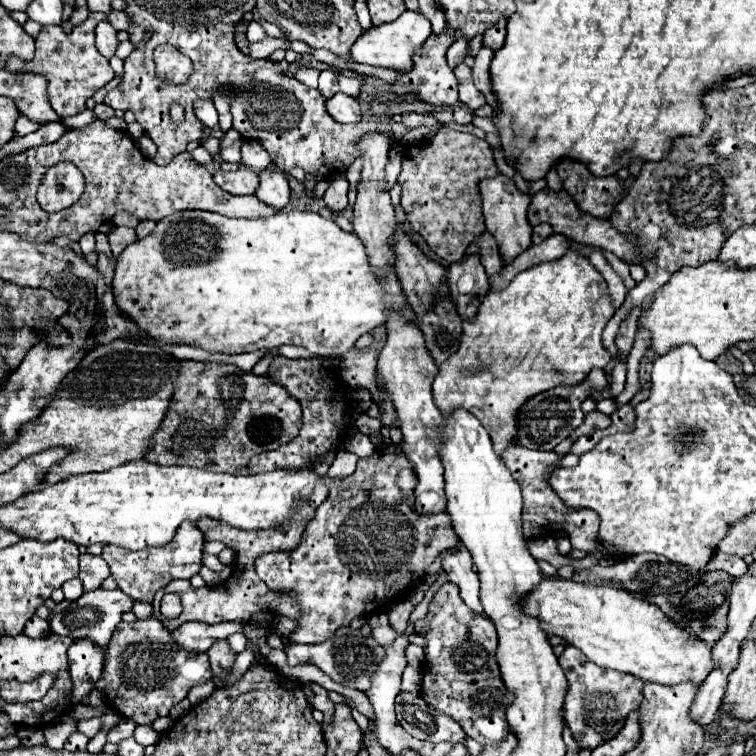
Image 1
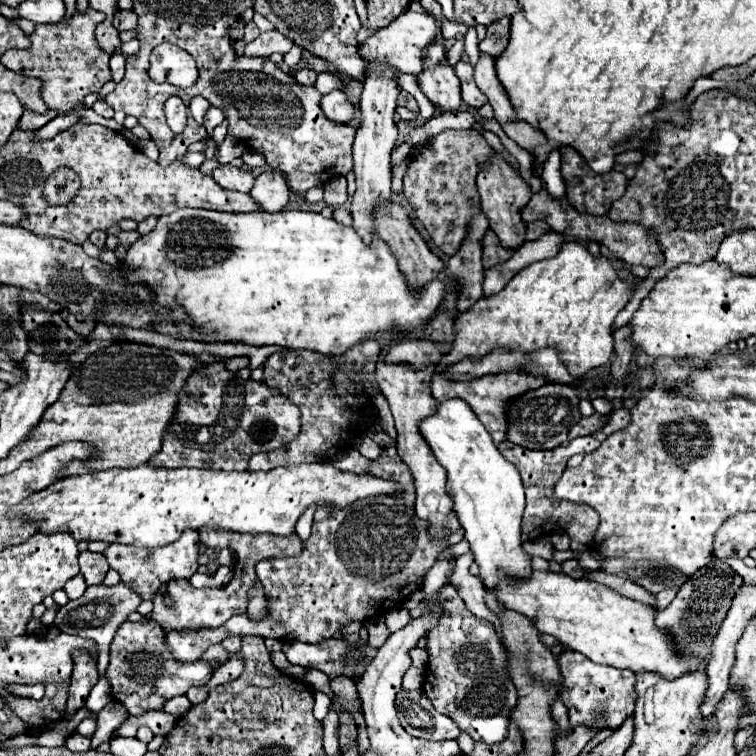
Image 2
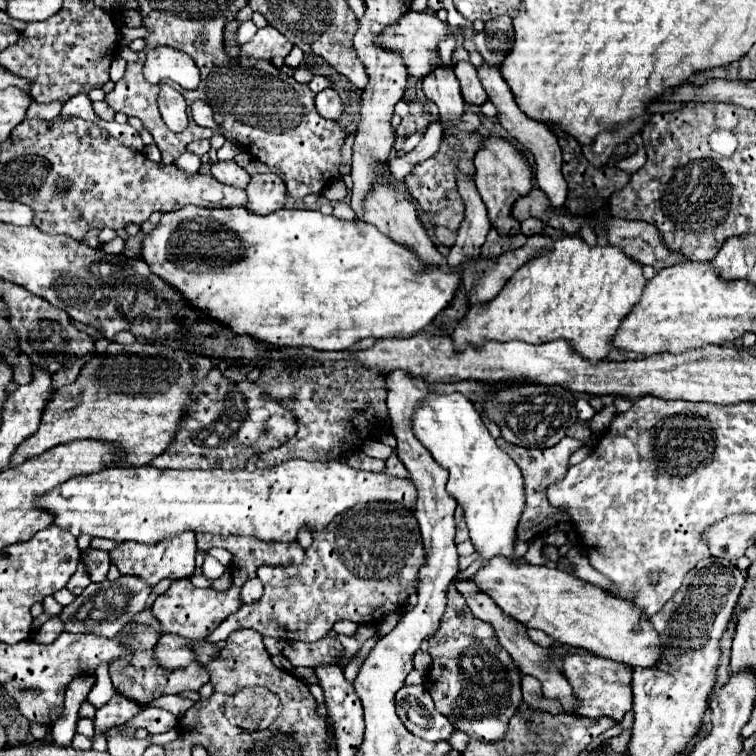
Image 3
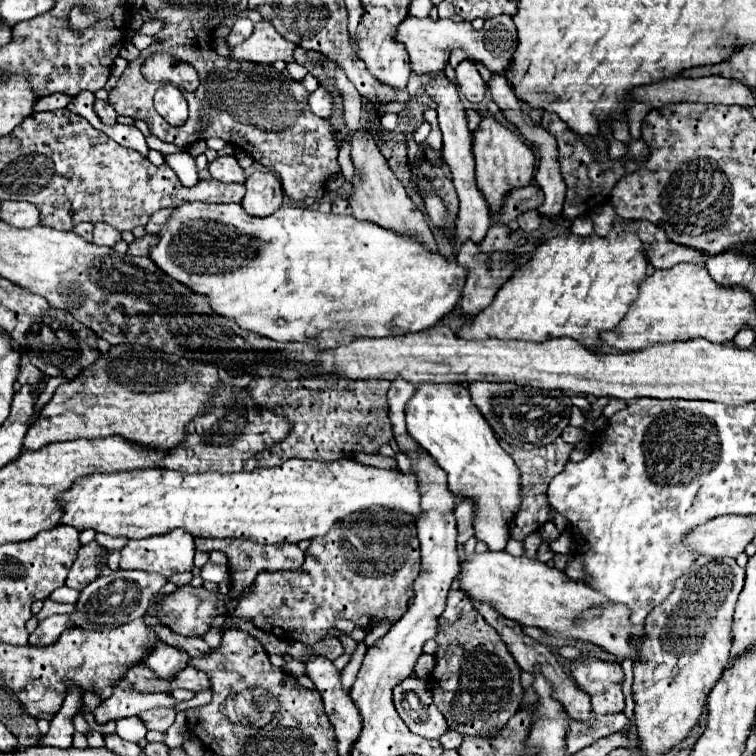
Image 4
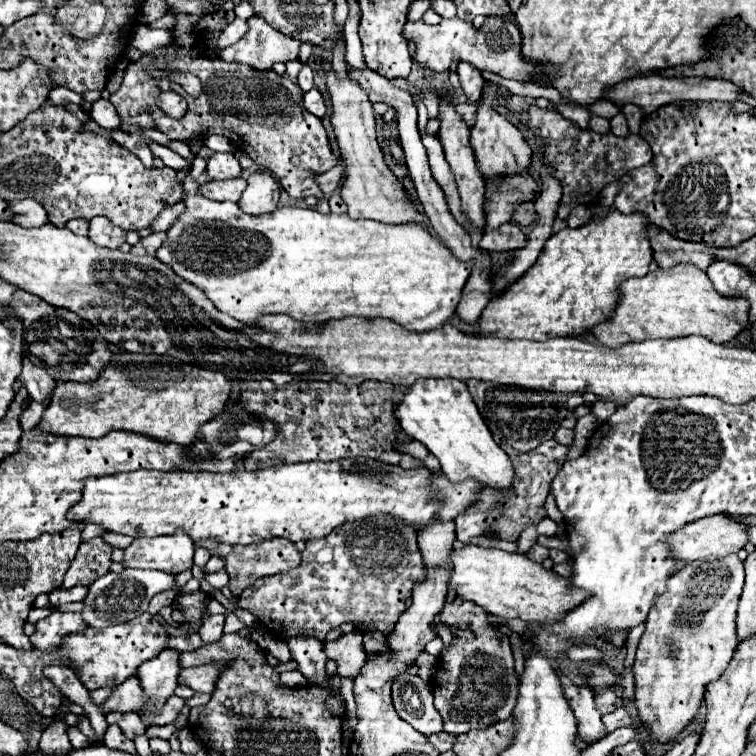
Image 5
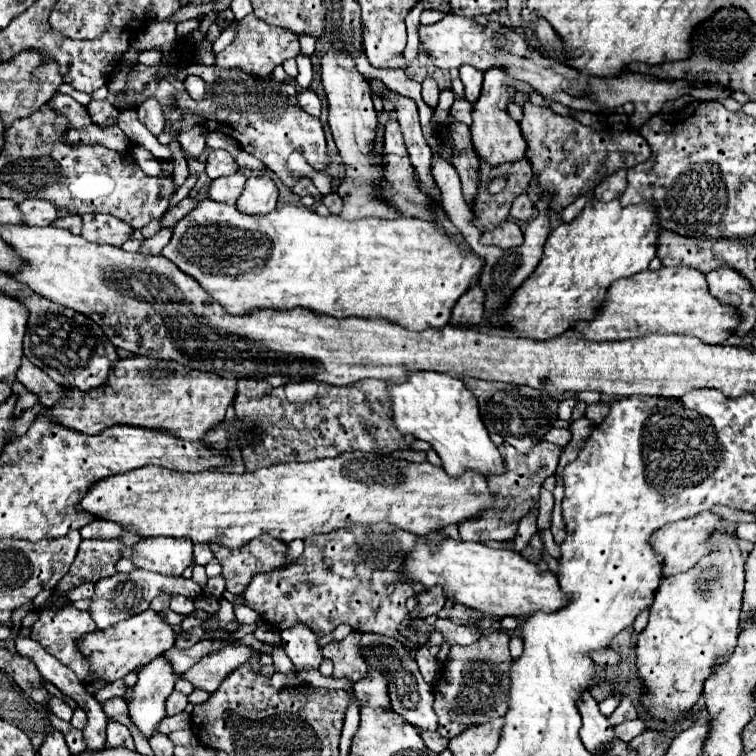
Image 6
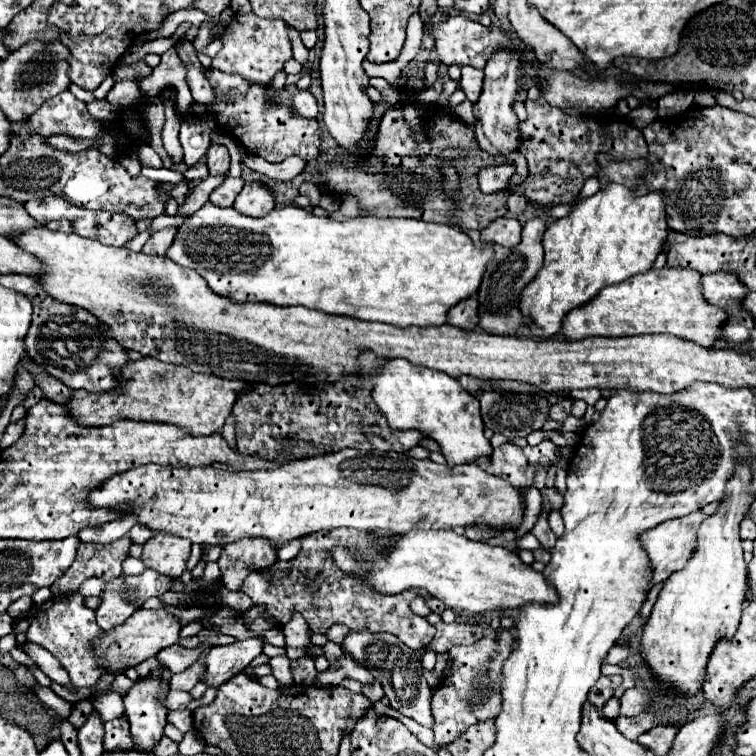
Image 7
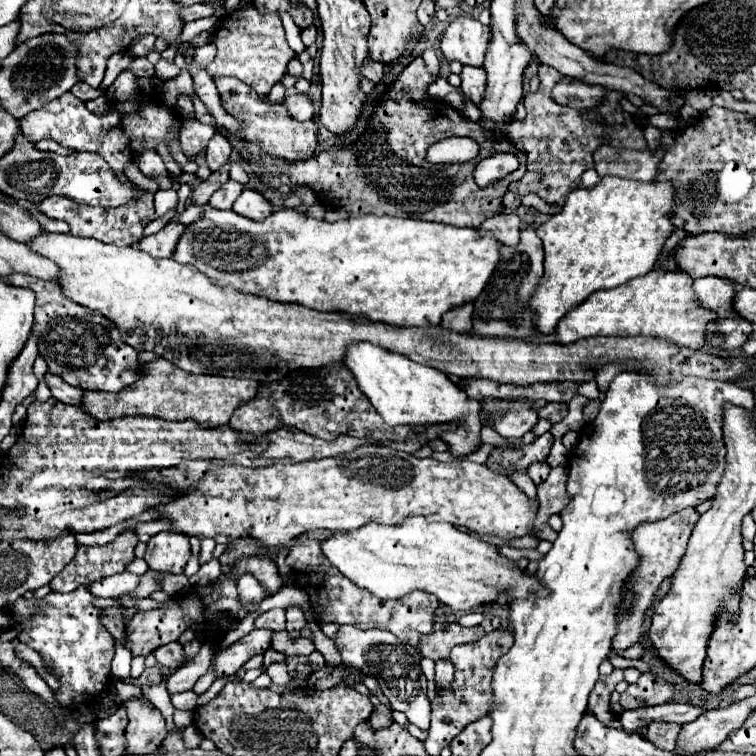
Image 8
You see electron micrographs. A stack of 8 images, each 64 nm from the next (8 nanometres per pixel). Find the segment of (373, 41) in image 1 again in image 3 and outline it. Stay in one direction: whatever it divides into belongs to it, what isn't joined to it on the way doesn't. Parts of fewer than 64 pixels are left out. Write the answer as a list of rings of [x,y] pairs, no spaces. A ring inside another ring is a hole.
[[[410,10],[400,20],[390,24],[388,28],[384,28],[384,32],[376,38],[374,44],[380,46],[380,48],[386,48],[390,52],[400,52],[400,58],[402,58],[408,74],[422,78],[422,76],[426,76],[428,72],[434,70],[434,60],[438,58],[436,44],[440,40],[446,40],[446,38],[448,38],[448,34],[446,34],[446,24],[444,22],[440,22],[432,14],[426,14],[426,12],[420,14],[420,12]]]

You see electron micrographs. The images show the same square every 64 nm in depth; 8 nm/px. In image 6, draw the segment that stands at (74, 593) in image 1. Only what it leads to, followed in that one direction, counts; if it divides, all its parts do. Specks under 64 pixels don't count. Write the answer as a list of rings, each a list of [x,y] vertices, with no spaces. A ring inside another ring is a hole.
[[[118,539],[82,540],[76,560],[56,590],[68,592],[84,582],[96,582],[104,576],[112,576],[114,564],[120,560],[120,548],[124,548],[124,544]]]

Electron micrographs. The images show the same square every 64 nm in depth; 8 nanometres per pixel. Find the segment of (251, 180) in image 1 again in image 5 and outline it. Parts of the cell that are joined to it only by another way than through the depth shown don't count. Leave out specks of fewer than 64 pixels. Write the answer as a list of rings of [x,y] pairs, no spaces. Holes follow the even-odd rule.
[[[214,154],[208,160],[208,176],[212,180],[228,180],[242,176],[242,168],[234,154]]]

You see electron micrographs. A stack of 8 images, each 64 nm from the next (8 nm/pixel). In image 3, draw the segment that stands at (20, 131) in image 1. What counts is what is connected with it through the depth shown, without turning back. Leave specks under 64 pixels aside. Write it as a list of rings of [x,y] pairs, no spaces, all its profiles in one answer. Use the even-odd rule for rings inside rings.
[[[32,102],[28,112],[26,112],[26,118],[40,118],[40,120],[54,120],[62,110],[62,104],[60,102],[52,102],[52,104],[38,104],[38,102]]]

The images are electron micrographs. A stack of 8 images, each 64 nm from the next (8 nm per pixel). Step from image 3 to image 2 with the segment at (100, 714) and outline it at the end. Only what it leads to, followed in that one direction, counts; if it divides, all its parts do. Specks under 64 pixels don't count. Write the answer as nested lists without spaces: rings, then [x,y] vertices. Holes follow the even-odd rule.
[[[112,700],[96,714],[96,718],[98,718],[98,728],[92,736],[92,748],[98,748],[102,742],[108,742],[112,732],[128,718],[128,712],[122,704]]]

